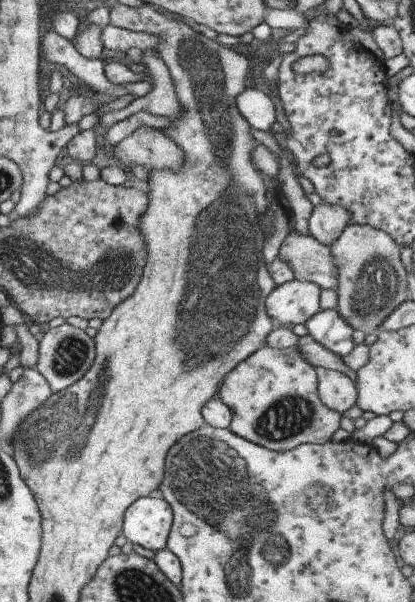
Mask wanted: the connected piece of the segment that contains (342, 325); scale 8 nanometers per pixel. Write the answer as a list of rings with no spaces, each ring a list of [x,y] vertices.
[[[335,309],[318,311],[303,322],[303,325],[306,335],[340,358],[355,346],[351,340],[353,328],[342,320]]]

